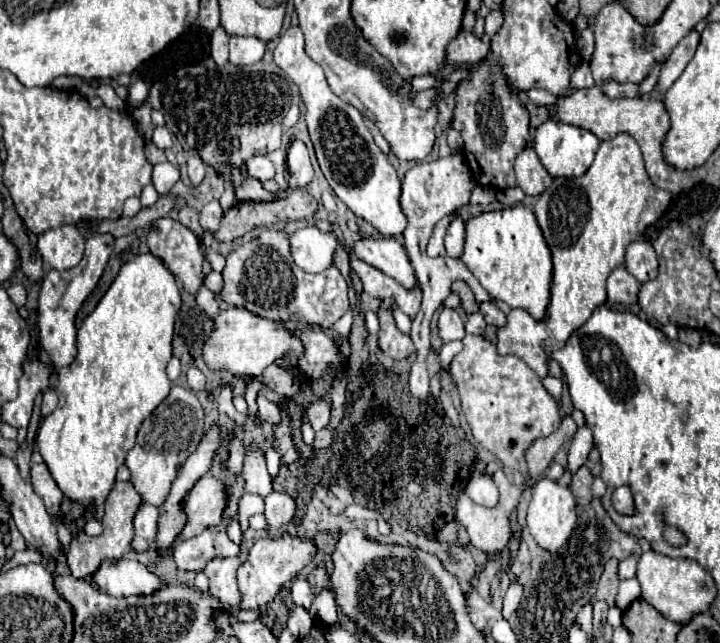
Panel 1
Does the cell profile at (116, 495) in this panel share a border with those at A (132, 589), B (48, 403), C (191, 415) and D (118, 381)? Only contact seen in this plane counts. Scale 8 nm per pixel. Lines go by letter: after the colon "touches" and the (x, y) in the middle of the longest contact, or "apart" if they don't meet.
A: touches (106, 559)
B: apart
C: touches (136, 491)
D: touches (101, 514)

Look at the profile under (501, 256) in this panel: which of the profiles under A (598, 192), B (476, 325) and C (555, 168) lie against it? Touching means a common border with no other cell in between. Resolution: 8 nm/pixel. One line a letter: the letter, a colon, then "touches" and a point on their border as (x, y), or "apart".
A: touches (547, 304)
B: apart
C: apart

